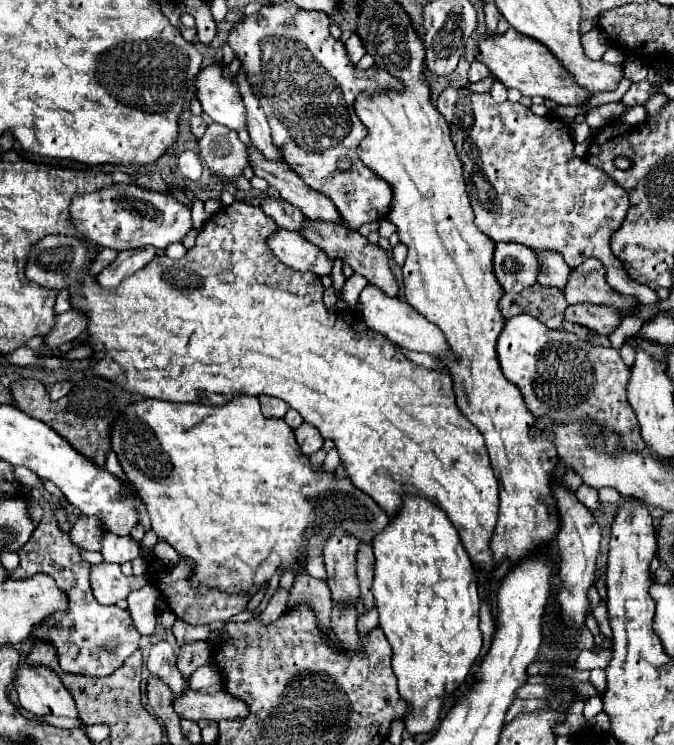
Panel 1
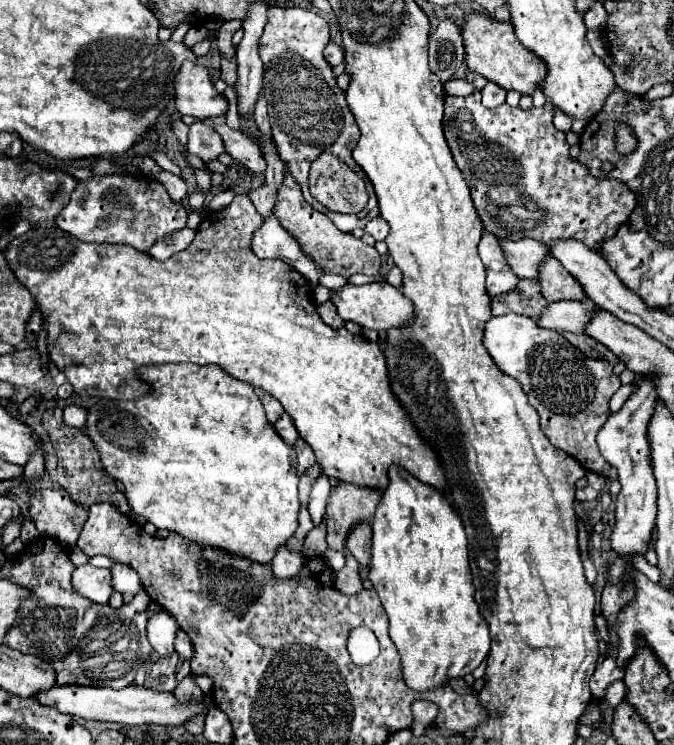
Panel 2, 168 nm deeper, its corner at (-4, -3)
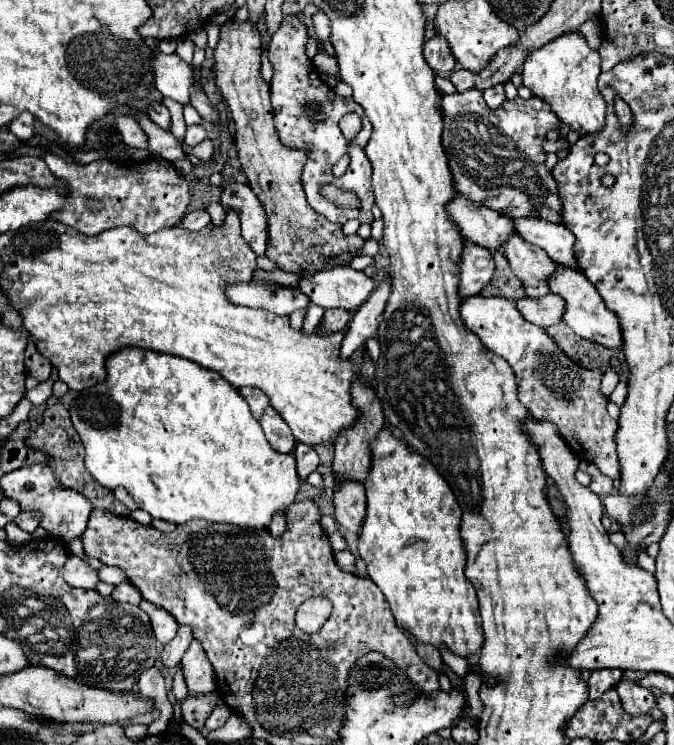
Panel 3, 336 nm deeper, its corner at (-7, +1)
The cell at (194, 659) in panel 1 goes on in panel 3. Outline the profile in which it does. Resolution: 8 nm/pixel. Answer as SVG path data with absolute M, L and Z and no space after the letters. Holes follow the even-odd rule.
M208 693L204 697L200 695L188 695L182 701L182 717L194 727L194 729L204 729L204 721L210 715L218 701L218 695Z

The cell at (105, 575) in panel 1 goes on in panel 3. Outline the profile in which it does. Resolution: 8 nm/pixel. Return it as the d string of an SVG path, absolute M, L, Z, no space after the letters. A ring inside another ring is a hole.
M70 555L64 565L64 581L70 587L82 587L82 589L96 589L98 583L98 571L92 569L82 559Z

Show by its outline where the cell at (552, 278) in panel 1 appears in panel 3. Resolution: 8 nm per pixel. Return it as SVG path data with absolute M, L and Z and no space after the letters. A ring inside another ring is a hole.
M462 193L454 195L454 199L446 205L446 213L458 225L462 237L494 251L500 249L506 237L514 235L510 219L482 205L474 205L474 201L462 197Z

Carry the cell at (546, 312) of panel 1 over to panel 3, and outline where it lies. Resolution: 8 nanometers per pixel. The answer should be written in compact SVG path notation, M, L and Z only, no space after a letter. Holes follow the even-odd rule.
M492 251L492 257L494 257L494 263L496 263L496 269L494 269L494 277L490 281L490 285L486 285L486 289L482 289L482 295L486 297L506 297L506 299L522 299L524 297L524 289L522 289L522 283L518 281L518 277L514 277L506 257L498 251Z

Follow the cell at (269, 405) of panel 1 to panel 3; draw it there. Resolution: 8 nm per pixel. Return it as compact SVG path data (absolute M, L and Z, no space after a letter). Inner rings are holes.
M242 387L242 389L238 389L238 393L246 399L252 417L254 417L254 419L260 419L262 413L264 413L264 409L268 407L266 395L264 395L260 389L254 389L254 387Z

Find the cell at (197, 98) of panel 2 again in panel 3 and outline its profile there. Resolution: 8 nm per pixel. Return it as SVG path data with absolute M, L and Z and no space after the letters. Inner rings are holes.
M154 53L152 69L154 69L154 87L164 97L180 101L182 105L190 101L190 93L194 91L192 65L184 63L176 53L174 55Z

